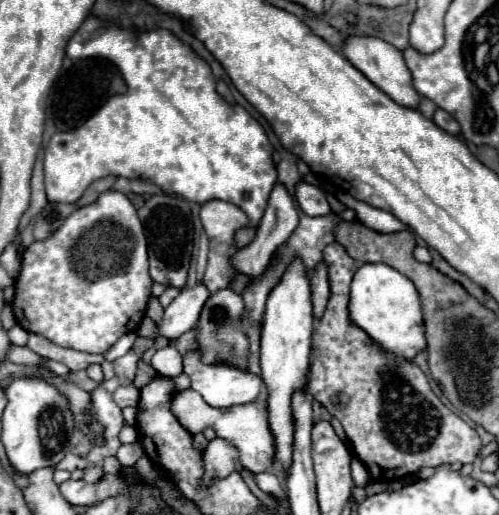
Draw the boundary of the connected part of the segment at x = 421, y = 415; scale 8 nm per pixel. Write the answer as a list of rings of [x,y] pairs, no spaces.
[[[331,243],[323,251],[323,259],[329,265],[331,297],[325,315],[313,333],[313,363],[309,373],[309,393],[341,421],[355,455],[367,467],[371,479],[375,481],[397,481],[415,475],[421,467],[439,467],[443,463],[473,463],[481,449],[481,439],[461,417],[457,417],[441,399],[431,391],[423,371],[411,361],[399,361],[391,353],[383,353],[359,327],[349,321],[349,283],[357,271],[355,261],[347,255],[341,243]]]

